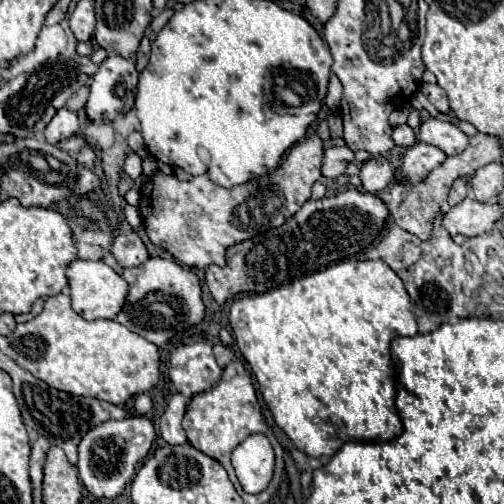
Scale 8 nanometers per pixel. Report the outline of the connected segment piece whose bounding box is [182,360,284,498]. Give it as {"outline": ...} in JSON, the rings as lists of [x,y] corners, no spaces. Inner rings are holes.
{"outline":[[[234,360],[232,364],[228,364],[228,366],[224,368],[224,374],[222,374],[220,382],[218,382],[214,388],[206,390],[206,392],[202,392],[202,394],[198,394],[198,396],[194,396],[194,398],[190,400],[190,404],[188,404],[188,408],[186,408],[186,414],[184,414],[184,420],[182,420],[182,426],[184,426],[184,430],[186,430],[188,442],[190,442],[194,448],[198,448],[200,452],[204,452],[204,454],[208,454],[210,458],[218,460],[218,462],[226,468],[226,472],[228,472],[228,476],[230,476],[230,480],[232,480],[232,484],[234,484],[236,492],[238,492],[242,498],[248,498],[250,494],[246,494],[246,492],[242,490],[242,486],[240,486],[240,482],[236,480],[234,468],[232,468],[232,464],[230,464],[230,452],[232,452],[244,438],[248,438],[250,434],[254,434],[254,432],[266,434],[266,436],[270,438],[270,442],[272,442],[274,452],[276,452],[276,468],[274,468],[274,478],[272,478],[270,484],[272,484],[272,488],[276,488],[276,486],[282,482],[282,474],[284,474],[282,446],[278,444],[278,440],[274,438],[274,434],[270,432],[270,428],[268,428],[266,422],[264,422],[264,416],[262,416],[262,410],[260,410],[260,404],[258,404],[254,386],[252,386],[252,378],[250,378],[248,370],[244,368],[244,364],[242,364],[240,360]]]}

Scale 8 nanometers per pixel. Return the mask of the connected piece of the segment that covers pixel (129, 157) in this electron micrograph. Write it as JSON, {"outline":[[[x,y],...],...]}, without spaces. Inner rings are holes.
{"outline":[[[132,150],[126,152],[124,172],[126,172],[128,176],[132,176],[132,178],[138,178],[138,176],[142,174],[142,158],[140,158],[136,152],[132,152]]]}

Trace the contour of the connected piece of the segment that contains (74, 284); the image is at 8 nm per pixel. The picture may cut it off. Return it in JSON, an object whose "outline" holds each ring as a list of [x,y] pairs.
{"outline":[[[74,260],[66,272],[70,282],[70,298],[72,308],[86,320],[98,320],[98,318],[114,318],[120,308],[124,306],[126,294],[128,294],[128,282],[116,274],[108,264],[102,260]]]}

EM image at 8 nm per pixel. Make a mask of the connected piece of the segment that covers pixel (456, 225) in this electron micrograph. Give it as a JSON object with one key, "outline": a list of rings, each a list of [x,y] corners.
{"outline":[[[464,198],[460,204],[452,206],[450,212],[444,214],[444,226],[452,236],[462,234],[470,238],[490,232],[500,218],[500,204],[484,204],[474,198]]]}

